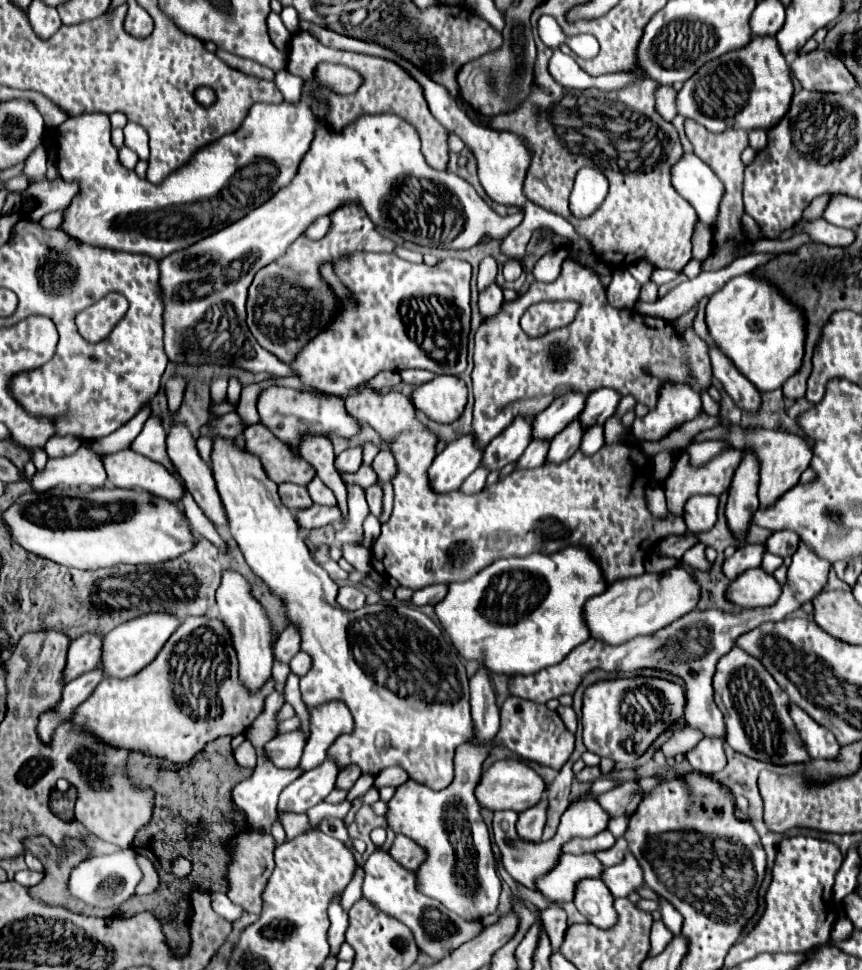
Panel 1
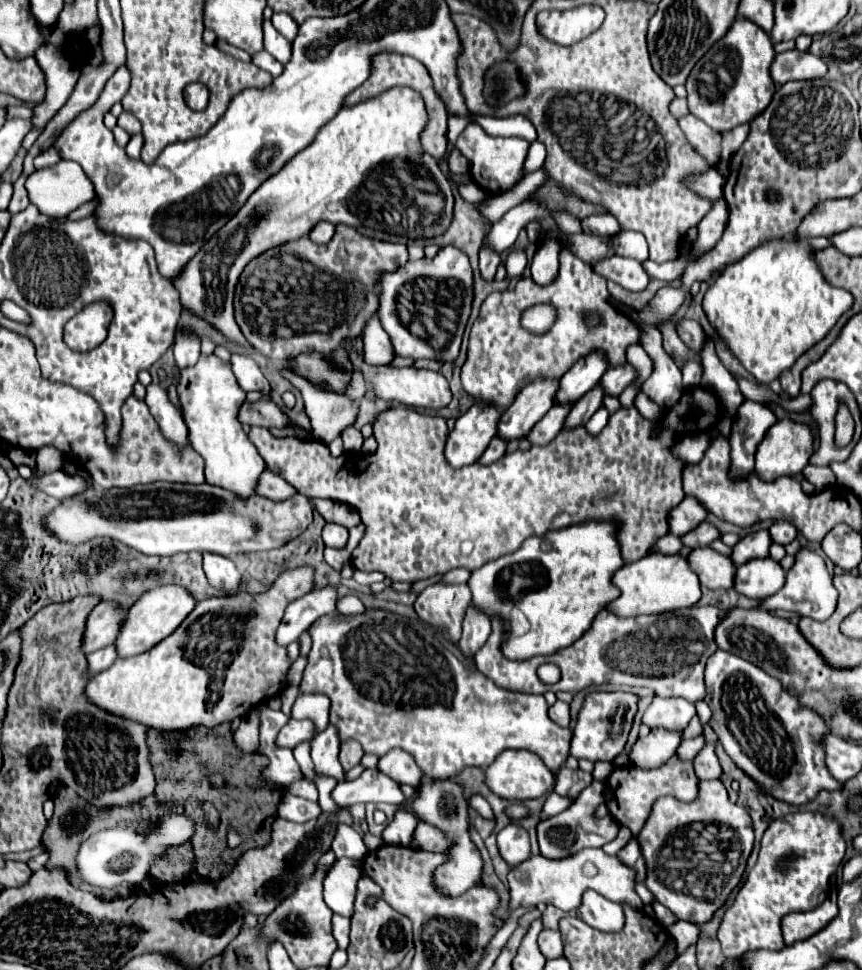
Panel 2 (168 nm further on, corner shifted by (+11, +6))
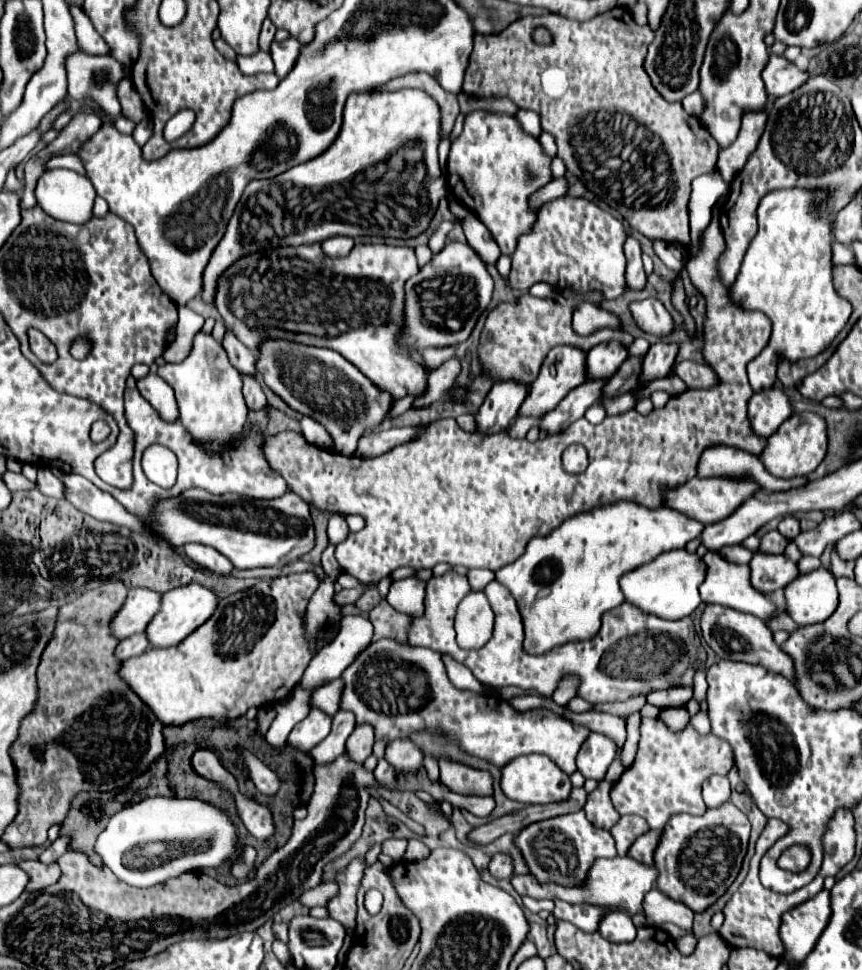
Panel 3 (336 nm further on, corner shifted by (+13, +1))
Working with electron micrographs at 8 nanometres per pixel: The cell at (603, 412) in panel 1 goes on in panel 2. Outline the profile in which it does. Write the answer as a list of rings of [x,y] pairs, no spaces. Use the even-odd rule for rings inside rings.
[[[625,364],[625,366],[617,366],[617,368],[609,368],[599,386],[605,390],[605,396],[619,396],[631,382],[635,380],[635,370]]]

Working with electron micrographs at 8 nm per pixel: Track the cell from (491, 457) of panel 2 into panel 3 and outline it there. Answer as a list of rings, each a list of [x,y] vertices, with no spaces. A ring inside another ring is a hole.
[[[541,417],[539,419],[517,419],[515,425],[509,429],[509,435],[515,437],[515,439],[517,437],[523,439],[527,435],[527,431],[533,429],[533,427],[539,427],[539,423],[541,423]]]

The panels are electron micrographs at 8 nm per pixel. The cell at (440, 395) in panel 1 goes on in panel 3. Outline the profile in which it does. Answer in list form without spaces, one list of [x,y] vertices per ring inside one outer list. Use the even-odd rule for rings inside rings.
[[[364,236],[355,239],[353,251],[347,257],[327,257],[319,243],[299,247],[273,247],[249,253],[237,259],[219,277],[215,289],[215,309],[221,313],[227,329],[253,351],[267,337],[285,337],[289,341],[327,347],[341,353],[379,389],[385,389],[393,399],[405,395],[421,395],[427,387],[425,371],[409,357],[409,347],[401,347],[399,331],[403,331],[405,283],[419,273],[415,249],[404,246],[401,239]]]

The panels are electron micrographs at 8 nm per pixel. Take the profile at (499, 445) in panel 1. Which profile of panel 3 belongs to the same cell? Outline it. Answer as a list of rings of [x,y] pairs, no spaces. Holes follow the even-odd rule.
[[[553,347],[551,353],[547,355],[547,359],[543,361],[543,367],[541,367],[541,373],[539,377],[531,383],[531,391],[525,399],[525,403],[521,405],[519,409],[519,415],[521,417],[527,417],[527,415],[545,415],[547,411],[555,409],[555,405],[571,391],[575,389],[577,385],[585,383],[585,377],[587,377],[587,353],[585,351],[579,351],[579,347]]]

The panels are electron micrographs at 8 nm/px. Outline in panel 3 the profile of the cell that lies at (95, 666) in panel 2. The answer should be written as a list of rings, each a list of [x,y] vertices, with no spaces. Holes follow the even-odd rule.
[[[139,633],[139,635],[131,635],[127,639],[123,639],[115,651],[115,655],[119,659],[129,659],[129,657],[135,657],[135,655],[141,655],[145,653],[145,649],[149,647],[149,639],[145,633]]]

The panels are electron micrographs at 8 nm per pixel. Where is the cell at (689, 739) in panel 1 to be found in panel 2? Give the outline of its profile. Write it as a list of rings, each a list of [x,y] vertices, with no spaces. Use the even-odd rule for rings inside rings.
[[[655,696],[653,704],[647,708],[647,712],[643,716],[643,722],[651,730],[665,728],[669,732],[683,732],[695,714],[697,714],[695,706],[683,698]]]

